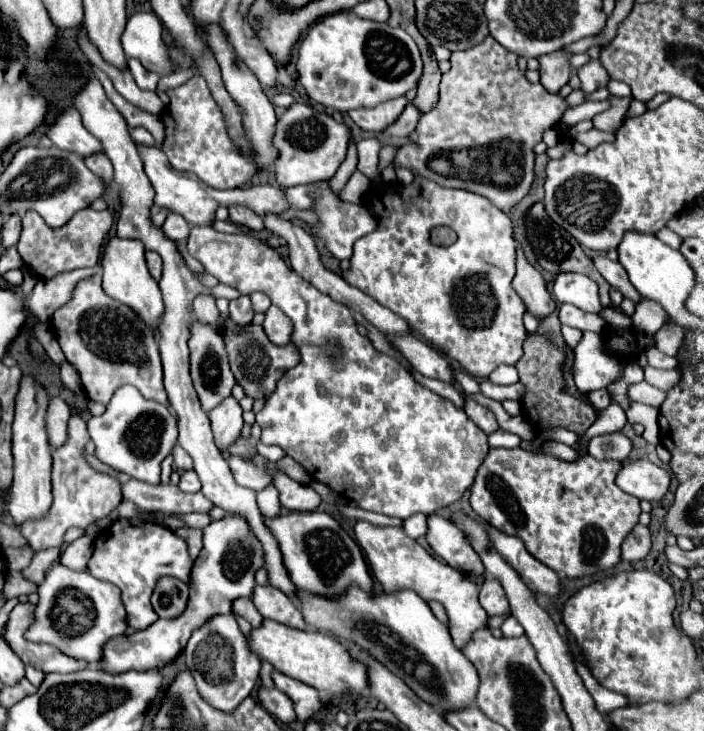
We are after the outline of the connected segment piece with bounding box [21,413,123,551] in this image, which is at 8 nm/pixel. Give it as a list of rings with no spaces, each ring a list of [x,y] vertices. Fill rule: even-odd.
[[[73,413],[67,427],[67,441],[53,449],[53,505],[43,515],[43,519],[29,519],[23,523],[21,533],[29,541],[29,545],[39,551],[45,547],[61,547],[63,535],[69,527],[89,527],[93,521],[107,517],[117,505],[123,501],[121,483],[101,471],[95,471],[85,459],[85,445],[89,441],[87,423],[79,413]]]

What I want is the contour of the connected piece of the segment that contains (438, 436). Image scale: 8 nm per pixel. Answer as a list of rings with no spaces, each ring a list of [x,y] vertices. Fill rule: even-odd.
[[[205,225],[205,227],[193,227],[193,229],[191,229],[191,235],[189,235],[189,239],[187,239],[187,249],[189,249],[189,253],[191,253],[197,261],[201,261],[201,265],[205,267],[205,271],[209,271],[211,275],[215,275],[215,277],[219,279],[219,283],[225,283],[225,285],[229,285],[229,287],[235,287],[241,295],[251,295],[251,293],[255,293],[255,291],[265,293],[265,295],[271,299],[271,303],[273,303],[275,307],[279,307],[279,309],[291,319],[291,323],[293,323],[291,343],[297,347],[297,351],[299,351],[299,355],[301,355],[301,361],[299,361],[293,369],[287,369],[287,371],[283,373],[283,377],[281,377],[279,383],[277,383],[277,389],[271,393],[271,397],[267,397],[263,409],[257,413],[257,423],[259,423],[261,429],[263,429],[261,441],[263,441],[265,445],[279,445],[289,457],[293,457],[299,465],[303,465],[303,469],[305,469],[315,481],[325,483],[327,487],[335,489],[343,499],[357,503],[357,507],[361,507],[361,509],[365,509],[365,511],[375,511],[375,513],[383,513],[383,515],[389,515],[389,517],[407,519],[407,517],[411,517],[411,515],[415,515],[415,513],[425,513],[425,515],[435,513],[435,511],[439,511],[439,509],[443,509],[443,507],[447,507],[447,505],[451,505],[451,503],[455,503],[455,501],[461,499],[461,495],[463,495],[463,493],[471,487],[471,483],[475,481],[477,469],[481,467],[481,463],[485,461],[485,457],[487,457],[487,453],[489,453],[489,449],[491,449],[489,443],[487,443],[487,435],[485,435],[479,427],[473,425],[473,421],[465,415],[463,409],[455,407],[451,401],[447,401],[447,399],[443,399],[441,395],[437,395],[437,393],[425,389],[423,385],[419,385],[419,383],[411,377],[411,373],[409,373],[395,357],[385,355],[385,353],[379,353],[367,337],[359,335],[357,323],[355,323],[355,319],[353,319],[351,309],[347,309],[347,307],[341,305],[339,301],[335,301],[335,299],[331,299],[331,297],[319,293],[313,285],[309,285],[307,281],[303,281],[303,277],[299,277],[289,265],[285,265],[285,261],[281,259],[281,255],[279,255],[273,247],[269,247],[267,243],[255,239],[255,237],[249,235],[249,233],[227,235],[227,233],[217,233],[213,227]]]

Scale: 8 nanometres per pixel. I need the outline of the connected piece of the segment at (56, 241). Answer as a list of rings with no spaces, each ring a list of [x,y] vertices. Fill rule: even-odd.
[[[83,209],[83,211],[77,211],[71,217],[71,221],[67,221],[63,227],[53,229],[41,219],[39,213],[27,211],[25,217],[22,218],[22,231],[19,243],[17,243],[17,251],[23,259],[23,263],[29,265],[39,277],[51,279],[59,273],[67,273],[77,267],[97,265],[111,225],[113,225],[113,217],[109,211]]]

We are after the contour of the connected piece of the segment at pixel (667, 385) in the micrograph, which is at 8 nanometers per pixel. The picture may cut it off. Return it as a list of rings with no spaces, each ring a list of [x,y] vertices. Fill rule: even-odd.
[[[647,365],[647,367],[643,367],[643,371],[645,371],[645,381],[651,383],[653,387],[663,389],[663,391],[669,391],[679,381],[679,369],[661,371],[661,369],[655,369],[655,367]]]

